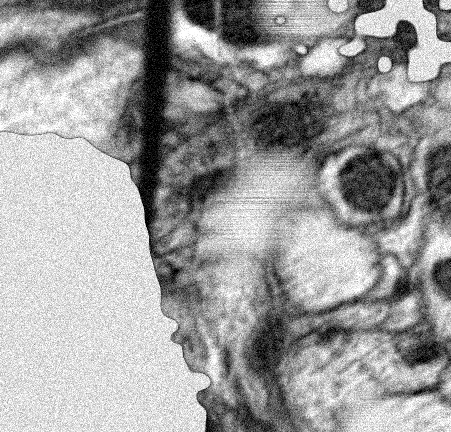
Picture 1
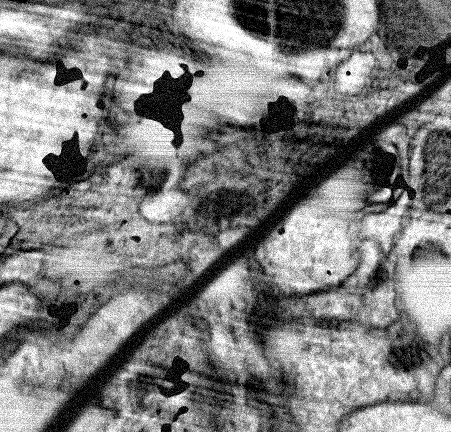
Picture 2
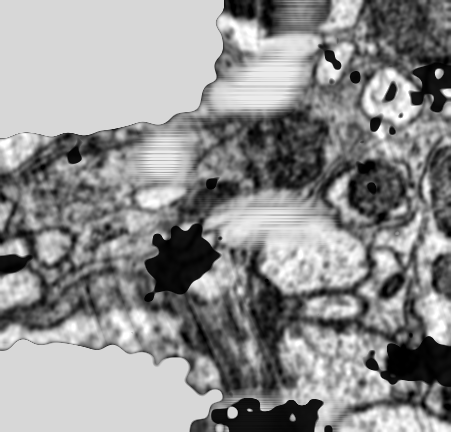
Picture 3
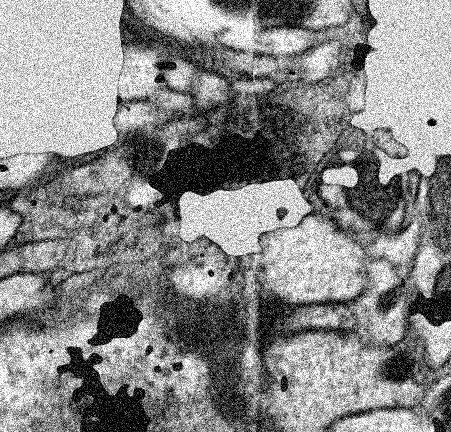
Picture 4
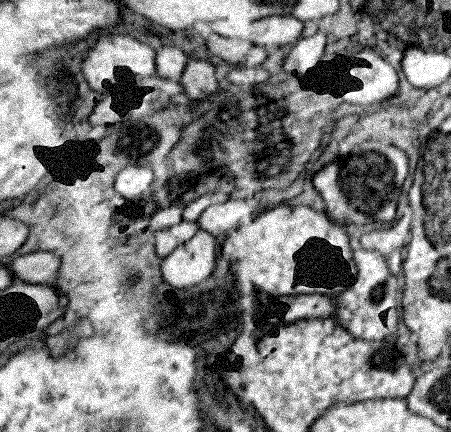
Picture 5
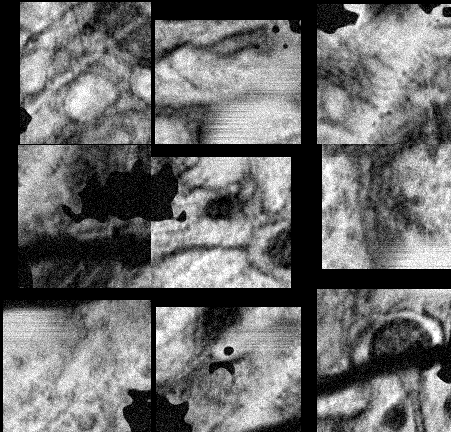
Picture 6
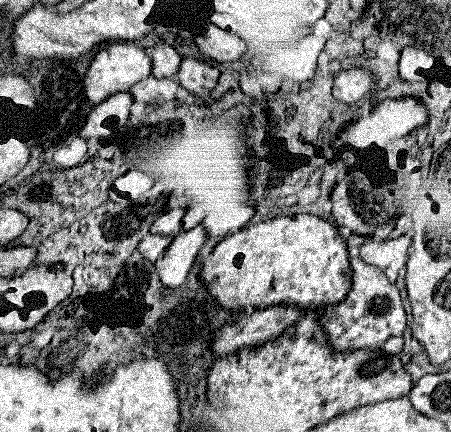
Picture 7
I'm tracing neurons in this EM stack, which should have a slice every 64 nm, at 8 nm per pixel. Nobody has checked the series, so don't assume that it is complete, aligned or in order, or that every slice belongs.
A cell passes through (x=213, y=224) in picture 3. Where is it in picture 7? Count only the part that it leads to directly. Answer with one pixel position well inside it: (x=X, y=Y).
(x=196, y=214)

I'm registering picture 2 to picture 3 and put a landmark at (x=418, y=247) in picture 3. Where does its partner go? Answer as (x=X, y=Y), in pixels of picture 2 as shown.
(x=397, y=237)

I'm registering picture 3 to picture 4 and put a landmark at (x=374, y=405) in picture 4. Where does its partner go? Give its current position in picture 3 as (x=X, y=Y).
(x=373, y=401)

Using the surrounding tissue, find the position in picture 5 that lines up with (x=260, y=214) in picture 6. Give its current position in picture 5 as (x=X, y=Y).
(x=414, y=365)

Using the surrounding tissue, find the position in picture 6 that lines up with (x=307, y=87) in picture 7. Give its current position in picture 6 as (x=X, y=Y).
(x=31, y=102)

